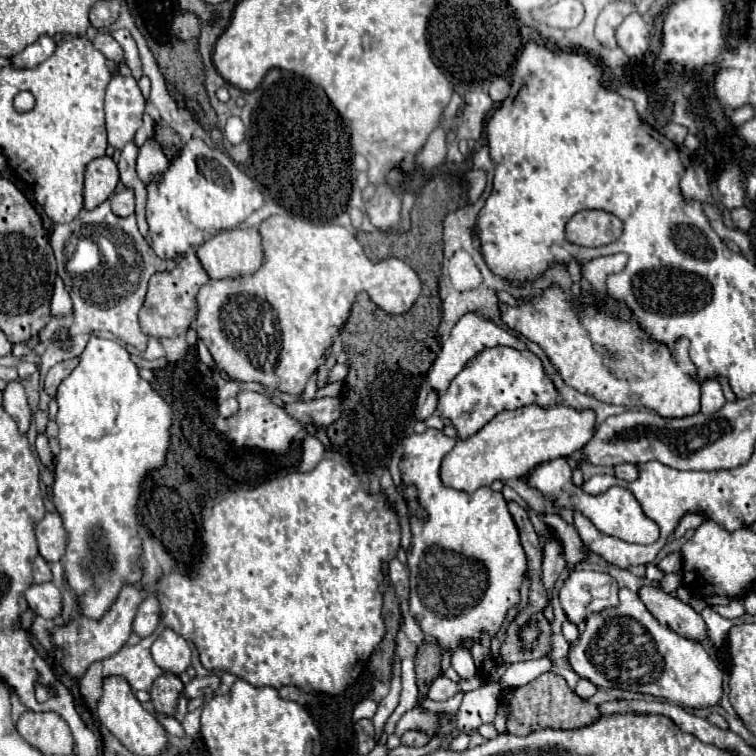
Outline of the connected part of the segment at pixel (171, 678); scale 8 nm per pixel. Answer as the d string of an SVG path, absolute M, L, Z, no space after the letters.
M162 674L154 680L154 686L150 690L152 704L158 714L168 714L172 716L178 704L178 696L182 692L184 684L176 674Z

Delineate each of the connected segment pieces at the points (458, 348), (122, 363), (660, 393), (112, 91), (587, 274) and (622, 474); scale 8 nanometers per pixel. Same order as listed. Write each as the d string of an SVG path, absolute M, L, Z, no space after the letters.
M476 312L464 314L464 316L456 322L456 326L452 328L450 336L446 338L446 342L442 344L442 350L440 350L438 358L434 360L430 372L428 372L430 386L432 386L436 392L446 390L446 386L450 384L450 380L452 380L460 370L464 370L464 366L466 366L472 358L476 358L480 352L484 352L484 350L488 350L488 348L494 348L494 346L510 346L510 348L514 348L514 350L526 350L526 344L524 344L516 334L512 334L512 332L508 332L508 330L502 330L502 328L500 328L498 324L494 324L492 320L486 320L486 318L482 318L480 314L476 314Z
M90 338L86 350L80 356L80 364L72 370L72 374L68 378L62 380L58 394L56 394L56 402L58 402L58 416L56 422L60 426L60 454L56 456L56 482L54 482L54 506L60 512L62 520L64 520L64 528L68 530L70 538L68 538L68 546L66 546L66 554L64 554L64 570L66 570L66 580L72 586L72 590L76 592L82 612L88 618L100 618L110 604L114 602L114 598L118 596L118 590L122 588L122 584L126 582L140 582L140 572L134 568L132 562L136 562L136 558L142 552L142 540L138 538L136 526L139 526L138 509L140 506L140 482L146 474L146 470L154 470L158 466L162 466L162 458L166 456L166 446L170 446L170 424L172 424L172 408L152 390L152 386L142 380L138 376L138 368L136 364L130 360L130 354L126 352L126 348L122 344L118 344L116 340L104 340L104 338Z
M550 288L542 298L522 300L520 306L500 304L502 320L530 342L540 344L552 364L558 368L564 382L582 394L594 396L600 402L622 406L646 406L664 418L686 418L700 412L700 384L694 382L694 364L688 358L688 342L680 340L674 352L664 344L654 344L652 338L638 328L636 322L620 322L614 316L604 316L594 308L582 308L574 300L568 302L560 288Z
M114 76L106 88L104 112L106 112L106 130L108 144L116 150L122 150L130 142L142 124L144 114L144 96L138 88L134 76Z
M612 254L604 258L594 258L592 262L582 266L582 290L584 292L596 292L606 294L606 276L612 272L620 272L624 268L626 260L624 254Z
M622 464L622 466L616 466L616 476L622 478L622 480L636 480L638 478L638 468L634 464Z

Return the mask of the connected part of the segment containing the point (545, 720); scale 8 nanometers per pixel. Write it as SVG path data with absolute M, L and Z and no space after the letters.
M544 672L542 676L538 676L536 680L520 688L502 688L498 700L508 712L508 718L506 718L508 732L518 734L518 736L526 736L542 728L576 730L576 728L594 724L602 716L596 704L582 700L574 690L570 690L566 680L558 676L556 672Z

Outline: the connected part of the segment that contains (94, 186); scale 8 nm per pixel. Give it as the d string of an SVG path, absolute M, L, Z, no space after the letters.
M102 156L92 160L86 166L86 180L84 180L84 208L94 210L104 200L110 198L110 194L116 190L120 182L118 166L112 158Z

